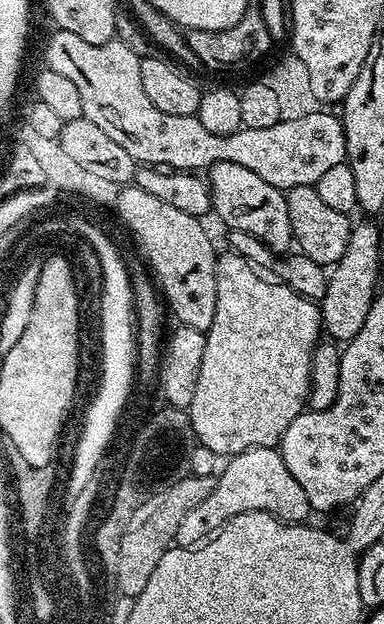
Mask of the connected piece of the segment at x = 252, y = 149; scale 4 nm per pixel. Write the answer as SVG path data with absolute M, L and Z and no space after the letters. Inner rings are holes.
M54 31L54 36L45 44L44 63L55 74L63 74L79 90L79 98L83 100L84 119L95 122L107 138L119 142L131 158L145 166L159 162L167 162L167 166L175 166L179 170L208 170L219 162L236 162L238 166L247 166L247 170L255 170L263 182L271 182L271 186L288 190L295 186L317 185L319 178L331 166L346 163L345 158L345 126L340 115L332 116L332 111L309 112L306 116L297 116L294 120L282 118L275 126L267 126L263 130L240 127L236 132L227 134L211 134L197 115L180 116L179 114L163 114L163 110L155 110L155 105L147 99L143 91L143 77L139 75L142 57L131 50L120 38L108 40L105 44L83 42L79 34Z

